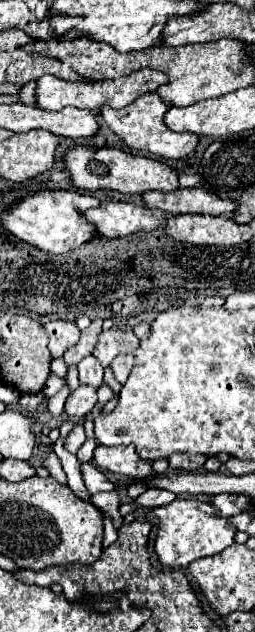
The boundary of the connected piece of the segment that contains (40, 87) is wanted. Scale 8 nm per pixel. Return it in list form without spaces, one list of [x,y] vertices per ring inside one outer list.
[[[143,68],[143,70],[137,70],[129,76],[113,78],[113,80],[101,80],[101,82],[67,82],[67,80],[61,80],[55,76],[41,76],[37,80],[37,104],[39,104],[39,108],[53,110],[53,112],[63,110],[65,106],[87,108],[87,110],[95,110],[101,106],[125,108],[127,104],[137,100],[141,94],[155,92],[163,84],[167,84],[167,74],[153,70],[153,68]]]

